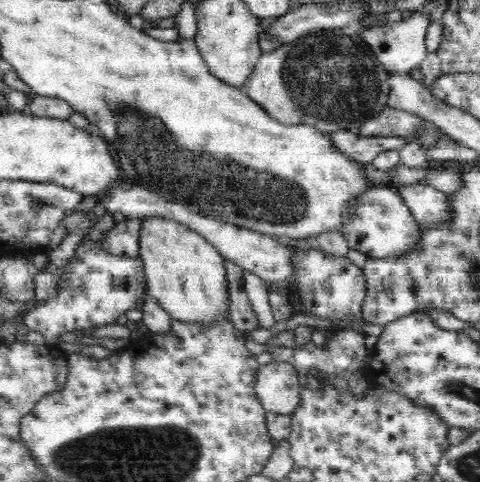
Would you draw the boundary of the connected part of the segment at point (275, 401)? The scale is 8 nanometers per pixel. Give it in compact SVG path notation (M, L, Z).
M281 361L261 365L257 372L255 392L267 412L294 413L301 404L302 387L298 375L294 366Z

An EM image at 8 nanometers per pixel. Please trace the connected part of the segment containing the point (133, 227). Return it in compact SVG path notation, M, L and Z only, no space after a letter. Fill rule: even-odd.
M141 217L126 218L104 236L100 245L116 256L138 257L140 252Z

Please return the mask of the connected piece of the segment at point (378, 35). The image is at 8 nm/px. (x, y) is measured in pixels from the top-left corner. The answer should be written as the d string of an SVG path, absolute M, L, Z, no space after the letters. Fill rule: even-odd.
M415 11L410 18L400 22L388 23L371 27L370 29L359 29L362 39L369 41L370 48L378 57L380 64L389 74L406 74L419 66L426 58L426 36L431 21L428 16Z

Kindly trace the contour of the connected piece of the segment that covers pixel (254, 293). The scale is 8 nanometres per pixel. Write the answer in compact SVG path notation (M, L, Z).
M243 270L243 281L249 301L259 320L259 328L272 328L276 324L276 320L270 307L270 298L268 297L270 290L265 285L265 280L256 274Z

